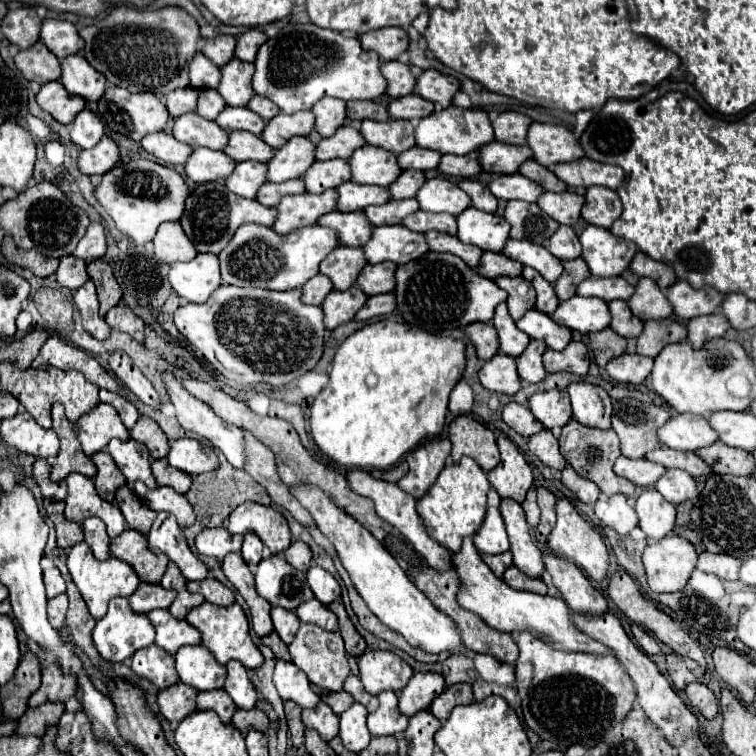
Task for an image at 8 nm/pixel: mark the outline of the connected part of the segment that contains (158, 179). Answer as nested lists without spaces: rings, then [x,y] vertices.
[[[136,159],[126,165],[114,167],[102,177],[102,183],[98,185],[96,193],[98,201],[114,219],[116,227],[124,235],[132,237],[138,245],[152,241],[162,223],[178,221],[184,213],[184,203],[188,195],[188,185],[180,173],[148,159]]]

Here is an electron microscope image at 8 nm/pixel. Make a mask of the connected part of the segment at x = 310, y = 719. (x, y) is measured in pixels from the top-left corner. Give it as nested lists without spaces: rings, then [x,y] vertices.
[[[318,703],[312,709],[304,709],[302,723],[306,727],[316,729],[324,741],[330,741],[338,735],[338,715],[334,715],[334,711],[326,703]]]

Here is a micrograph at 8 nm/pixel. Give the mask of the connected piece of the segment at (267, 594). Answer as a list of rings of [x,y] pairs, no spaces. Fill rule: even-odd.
[[[278,555],[260,561],[256,571],[256,589],[274,607],[296,611],[296,607],[314,597],[306,575],[294,569]]]

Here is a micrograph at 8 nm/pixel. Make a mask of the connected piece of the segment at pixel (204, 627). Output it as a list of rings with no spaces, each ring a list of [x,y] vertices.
[[[204,601],[202,605],[194,607],[186,615],[186,619],[188,619],[190,625],[194,625],[202,633],[202,643],[214,653],[218,663],[226,665],[230,659],[238,659],[246,669],[256,669],[264,663],[264,655],[254,645],[254,641],[250,637],[248,619],[246,619],[246,615],[244,615],[244,611],[238,603],[232,603],[228,607],[218,607],[218,605],[212,605],[212,603]]]

